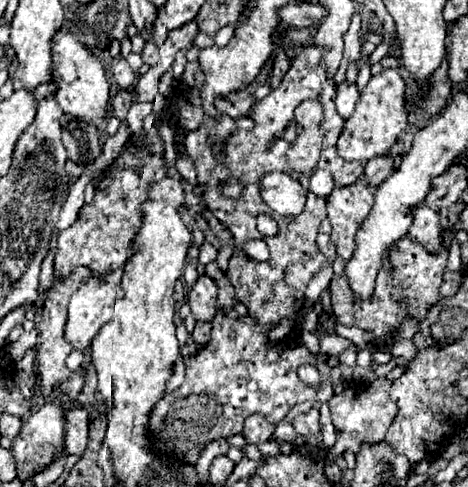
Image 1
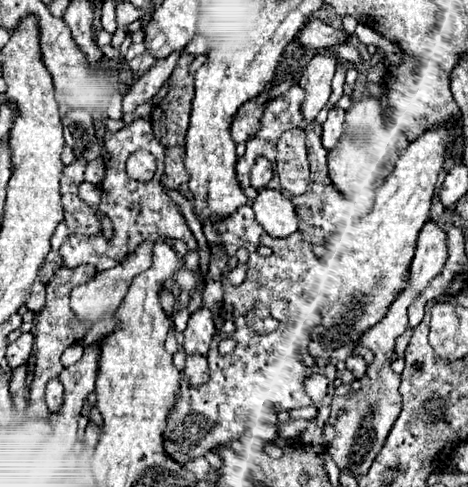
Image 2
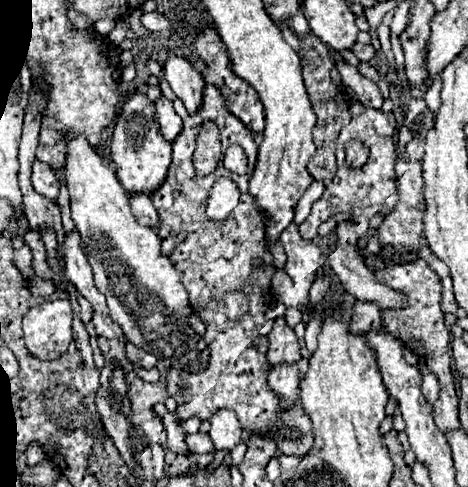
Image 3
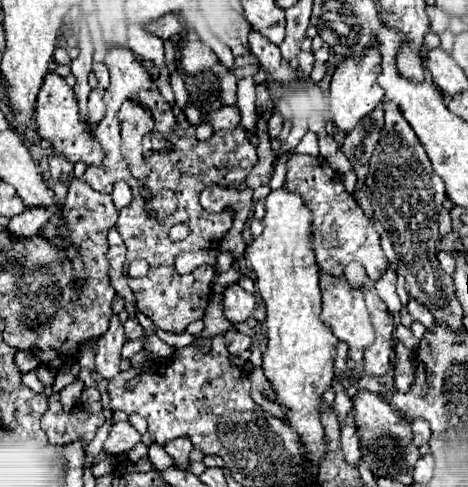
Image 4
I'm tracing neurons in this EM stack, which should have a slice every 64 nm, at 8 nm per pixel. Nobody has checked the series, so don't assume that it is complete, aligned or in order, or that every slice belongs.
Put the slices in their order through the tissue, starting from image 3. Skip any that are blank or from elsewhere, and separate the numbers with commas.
3, 2, 1, 4

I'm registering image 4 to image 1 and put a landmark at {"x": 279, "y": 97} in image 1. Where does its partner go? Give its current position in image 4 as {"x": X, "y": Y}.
{"x": 168, "y": 111}

